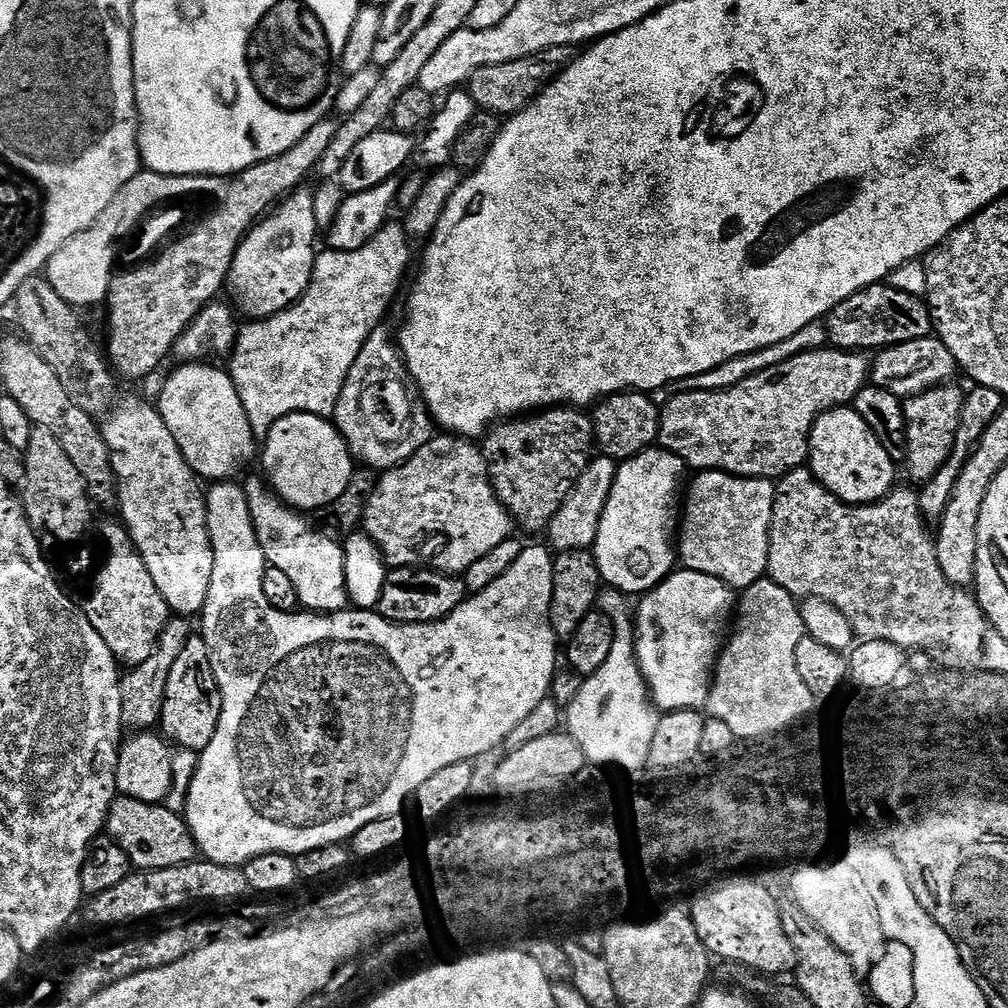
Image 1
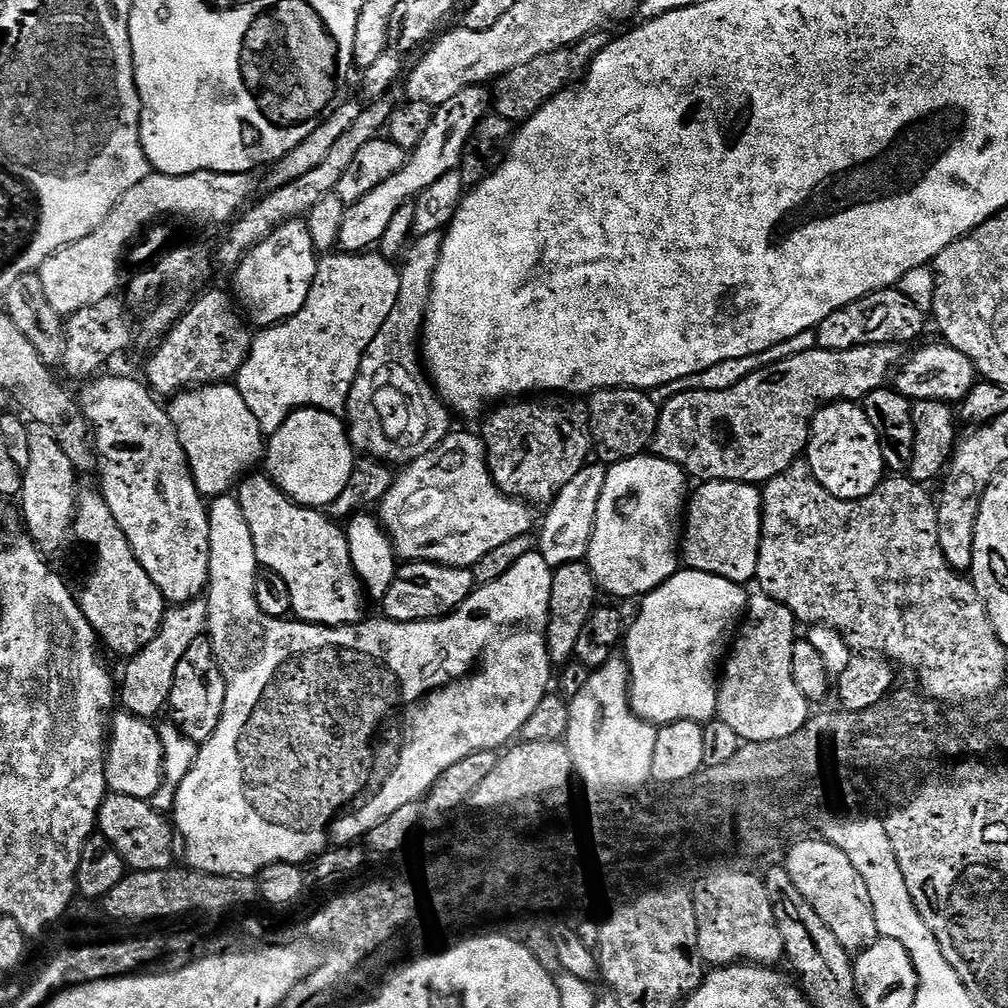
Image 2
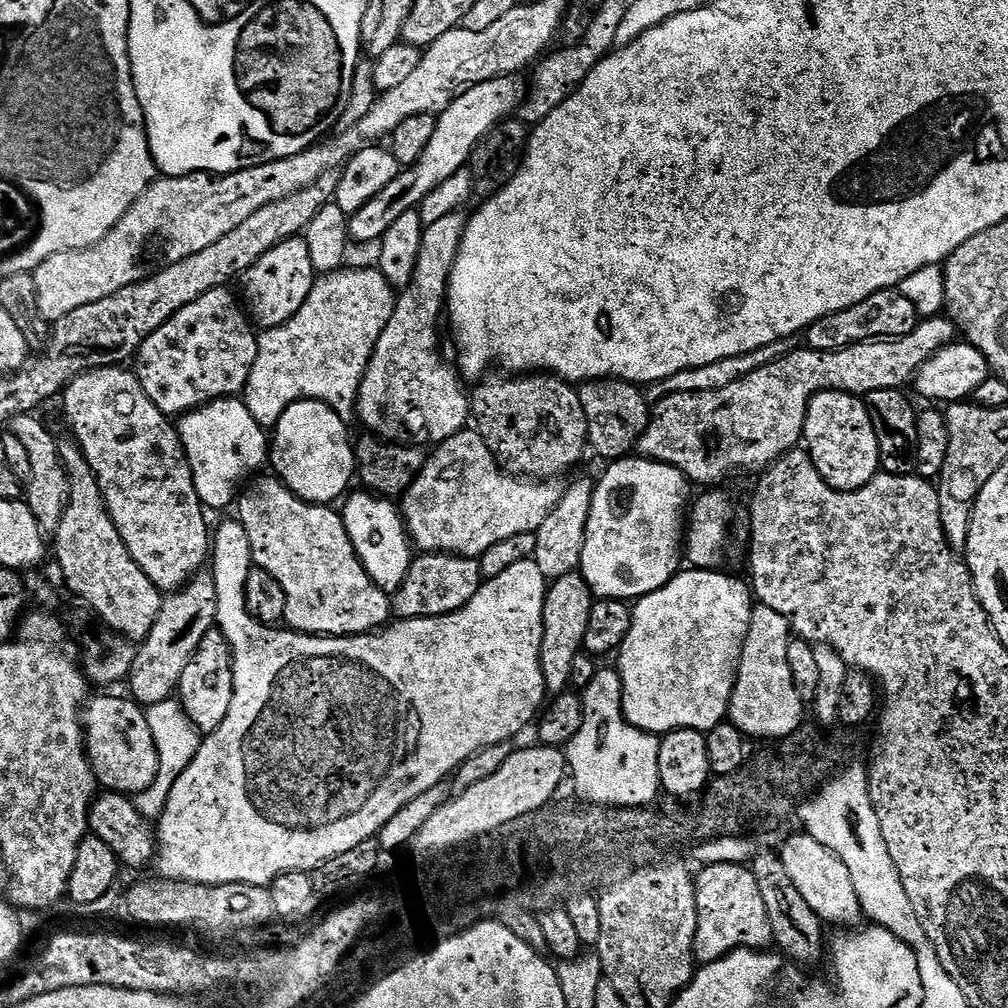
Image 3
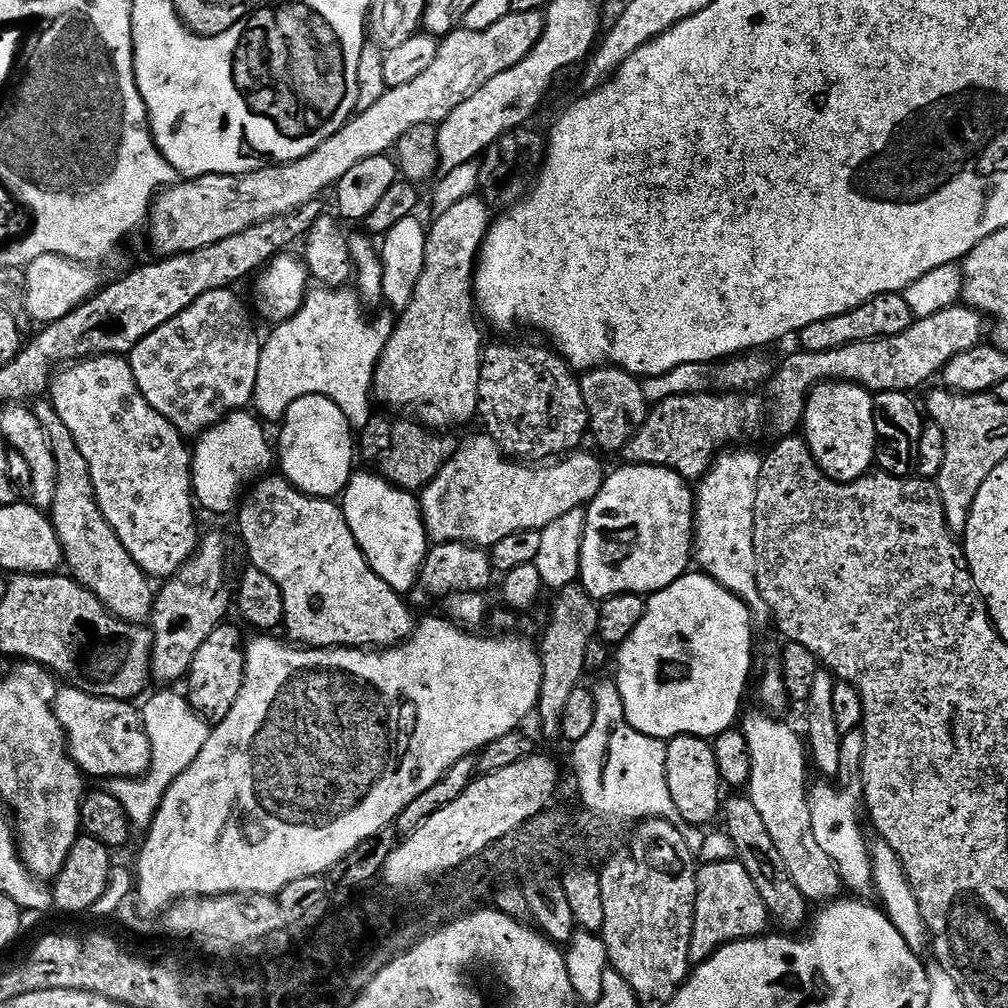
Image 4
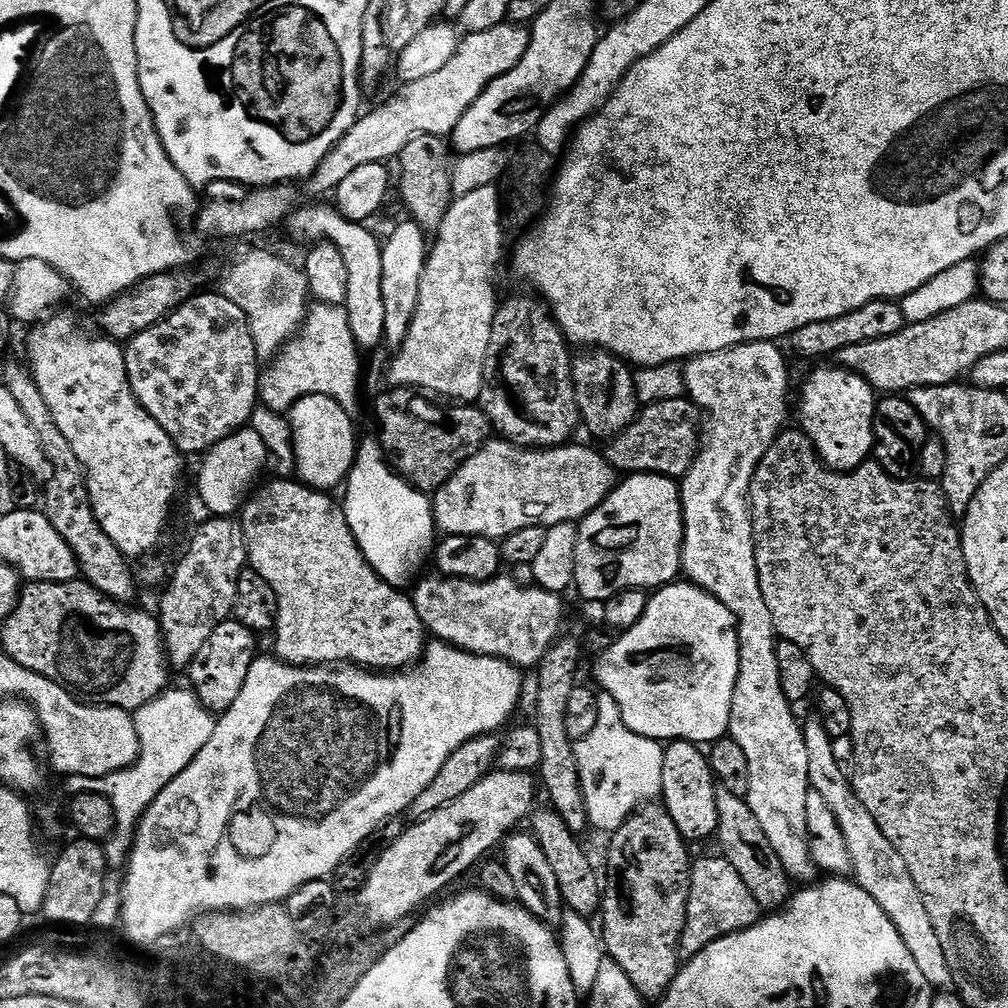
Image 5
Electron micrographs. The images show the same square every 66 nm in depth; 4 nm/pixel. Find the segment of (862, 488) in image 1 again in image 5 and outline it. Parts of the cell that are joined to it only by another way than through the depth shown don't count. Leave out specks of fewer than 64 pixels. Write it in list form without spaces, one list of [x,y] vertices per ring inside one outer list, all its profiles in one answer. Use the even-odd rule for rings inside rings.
[[[818,366],[814,372],[808,376],[808,381],[804,384],[804,393],[800,396],[800,424],[799,427],[804,431],[805,434],[810,438],[810,442],[816,448],[816,453],[820,455],[821,460],[832,469],[833,472],[852,472],[858,466],[862,466],[866,461],[873,455],[874,445],[876,439],[874,438],[874,418],[876,417],[876,405],[878,403],[877,393],[872,387],[864,381],[863,378],[856,372],[853,372],[846,368],[839,366],[831,366],[832,368],[820,368],[824,366]]]

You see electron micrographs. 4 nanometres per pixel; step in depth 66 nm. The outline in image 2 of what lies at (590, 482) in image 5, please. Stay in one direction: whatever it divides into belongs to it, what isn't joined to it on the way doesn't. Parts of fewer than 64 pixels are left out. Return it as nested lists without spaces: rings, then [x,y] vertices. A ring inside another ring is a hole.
[[[453,430],[434,450],[422,454],[411,464],[399,469],[390,490],[380,499],[378,519],[392,539],[397,557],[404,562],[425,560],[431,564],[445,564],[451,568],[471,568],[489,550],[502,546],[533,531],[533,509],[522,500],[513,500],[499,488],[488,469],[488,456],[479,435]]]

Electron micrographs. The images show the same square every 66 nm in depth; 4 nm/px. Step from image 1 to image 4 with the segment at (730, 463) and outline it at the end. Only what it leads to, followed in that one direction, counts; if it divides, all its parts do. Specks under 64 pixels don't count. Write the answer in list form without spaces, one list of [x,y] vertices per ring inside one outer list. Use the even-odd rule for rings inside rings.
[[[957,306],[954,308],[947,308],[946,310],[938,310],[938,314],[930,314],[930,318],[919,318],[908,327],[905,332],[898,334],[897,336],[887,336],[881,340],[859,340],[853,344],[847,344],[842,346],[838,350],[826,350],[825,352],[806,352],[803,350],[796,350],[793,356],[785,358],[781,364],[775,369],[774,375],[766,385],[766,391],[768,391],[768,404],[763,400],[762,397],[756,396],[760,394],[724,394],[728,396],[710,396],[711,394],[701,395],[685,395],[666,398],[660,404],[655,405],[649,411],[648,417],[645,420],[645,424],[641,426],[636,434],[628,442],[626,442],[622,451],[622,460],[624,464],[645,464],[646,466],[655,466],[655,468],[669,468],[670,471],[676,472],[682,479],[689,482],[699,482],[704,479],[704,476],[708,472],[708,469],[712,467],[717,455],[729,447],[728,444],[731,440],[740,440],[743,436],[752,436],[756,432],[756,427],[760,423],[769,424],[777,433],[777,437],[783,438],[785,436],[791,436],[797,431],[804,423],[804,411],[808,405],[808,395],[815,390],[820,384],[827,384],[830,380],[843,380],[845,384],[859,384],[861,388],[868,389],[869,392],[875,394],[877,392],[907,392],[909,394],[915,393],[915,388],[923,386],[927,380],[932,380],[941,375],[944,371],[944,367],[951,362],[954,358],[958,358],[958,354],[966,354],[968,350],[974,350],[979,344],[985,339],[986,336],[986,320],[985,317],[981,316],[980,313],[974,311],[972,308],[967,306]]]

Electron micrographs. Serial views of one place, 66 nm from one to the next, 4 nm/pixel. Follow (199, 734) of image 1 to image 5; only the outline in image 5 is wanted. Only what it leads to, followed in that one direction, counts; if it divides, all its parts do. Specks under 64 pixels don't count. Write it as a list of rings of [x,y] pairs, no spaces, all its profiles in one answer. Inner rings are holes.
[[[229,618],[214,629],[214,634],[210,634],[210,642],[198,650],[194,662],[188,665],[188,684],[209,712],[222,714],[230,710],[230,706],[234,706],[238,699],[238,694],[242,694],[242,686],[246,686],[246,674],[250,674],[250,666],[254,666],[258,658],[256,640],[257,633],[242,626],[242,622]]]

